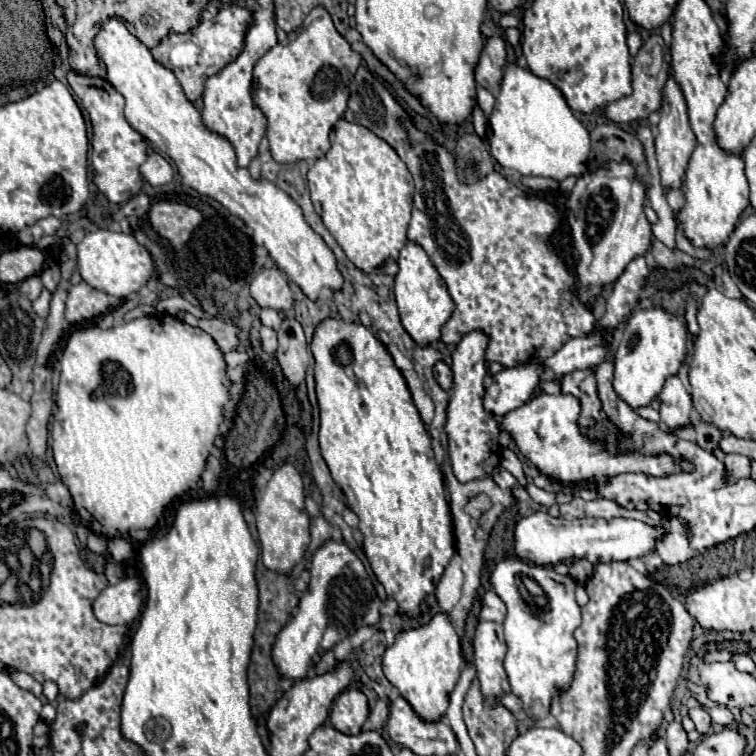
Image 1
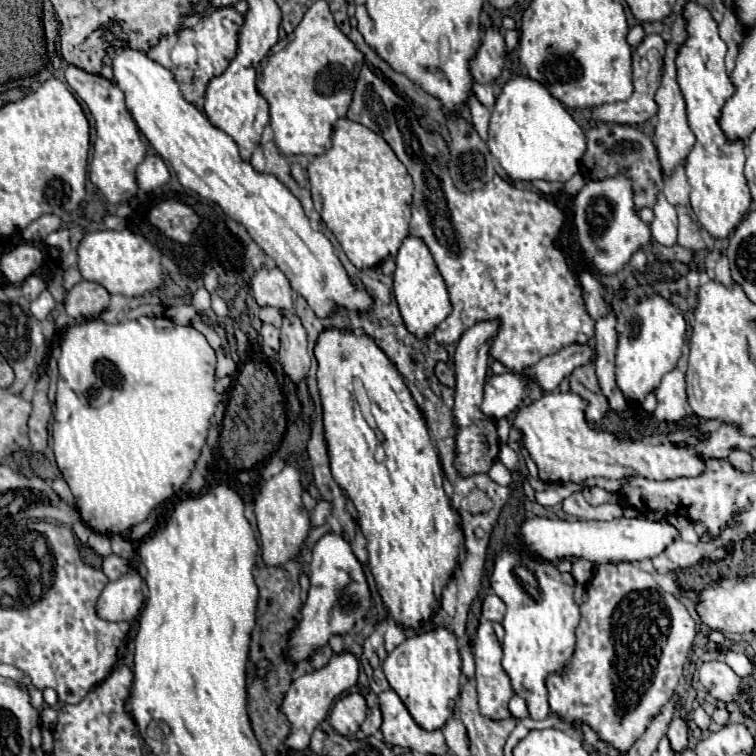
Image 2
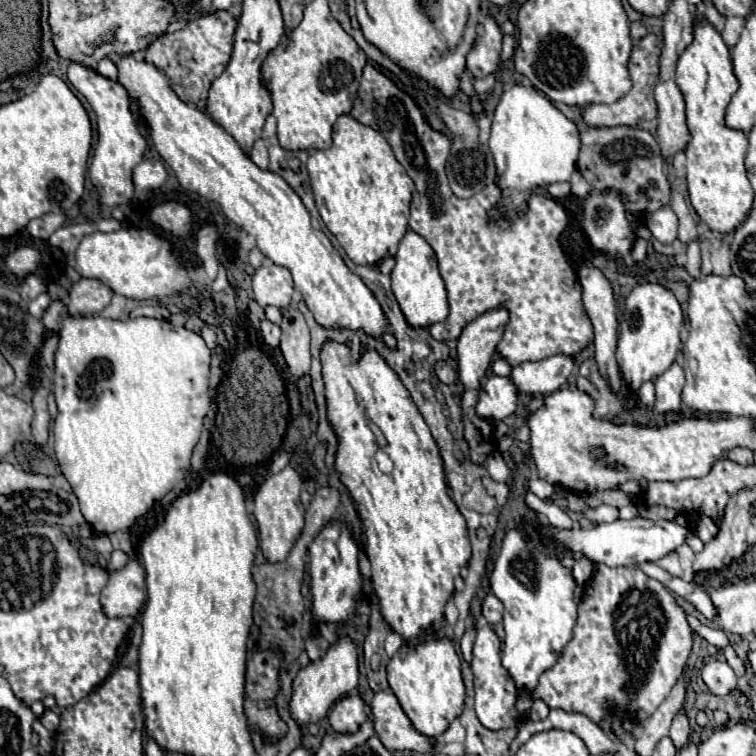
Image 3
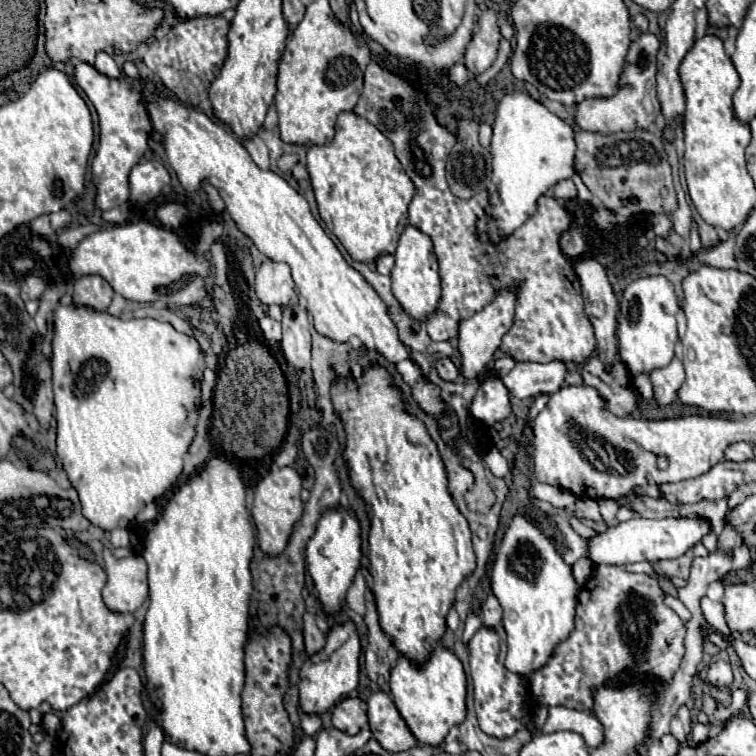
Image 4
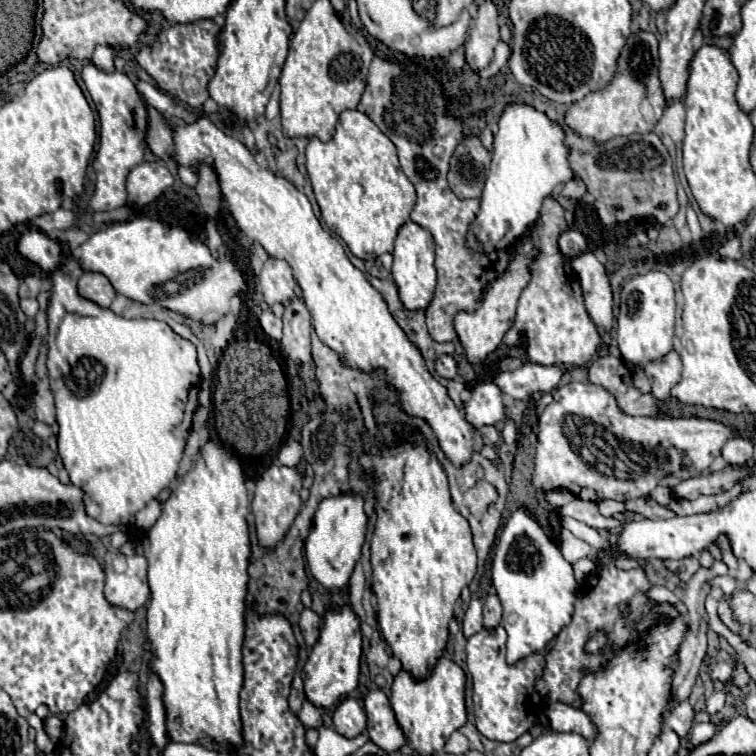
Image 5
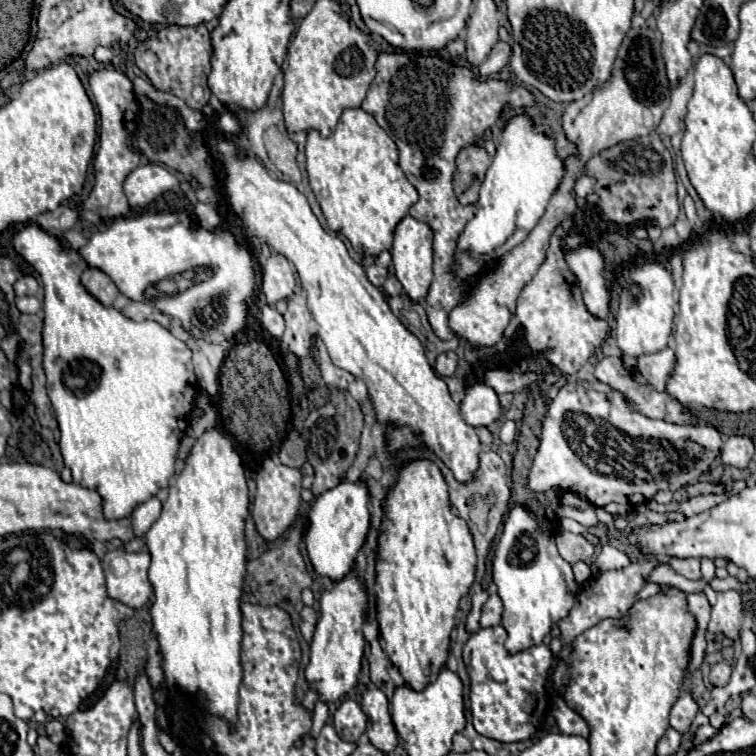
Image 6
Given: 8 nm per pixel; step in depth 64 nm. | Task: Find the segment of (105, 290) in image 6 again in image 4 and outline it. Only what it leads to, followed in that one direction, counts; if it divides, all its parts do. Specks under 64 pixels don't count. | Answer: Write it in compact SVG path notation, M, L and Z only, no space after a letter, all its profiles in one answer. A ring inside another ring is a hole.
M82 276L74 282L72 294L74 306L84 306L102 312L110 306L112 296L114 296L112 286L100 276Z

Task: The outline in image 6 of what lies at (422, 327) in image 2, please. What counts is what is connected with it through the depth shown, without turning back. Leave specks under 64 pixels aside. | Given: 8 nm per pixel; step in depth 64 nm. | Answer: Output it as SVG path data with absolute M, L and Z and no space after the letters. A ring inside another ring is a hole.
M406 216L394 232L394 246L392 246L392 264L394 264L394 274L398 282L402 284L406 296L412 302L422 302L428 294L430 282L432 282L432 230L424 224L418 222L412 216Z

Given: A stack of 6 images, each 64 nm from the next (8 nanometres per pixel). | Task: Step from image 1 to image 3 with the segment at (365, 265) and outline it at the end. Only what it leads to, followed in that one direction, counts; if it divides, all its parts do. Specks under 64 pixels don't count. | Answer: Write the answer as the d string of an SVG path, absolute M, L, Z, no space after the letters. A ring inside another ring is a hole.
M344 114L336 120L332 140L332 148L310 152L306 164L316 208L354 264L378 264L396 254L398 242L408 230L414 182L394 158L384 136L352 116Z

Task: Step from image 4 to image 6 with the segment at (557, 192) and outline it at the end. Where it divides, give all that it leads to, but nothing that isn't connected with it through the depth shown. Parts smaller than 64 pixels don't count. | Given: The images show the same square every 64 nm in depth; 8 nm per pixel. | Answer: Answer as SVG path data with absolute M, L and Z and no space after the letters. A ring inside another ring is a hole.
M578 176L576 184L574 184L574 194L578 198L586 198L592 190L594 190L594 180L590 176Z

